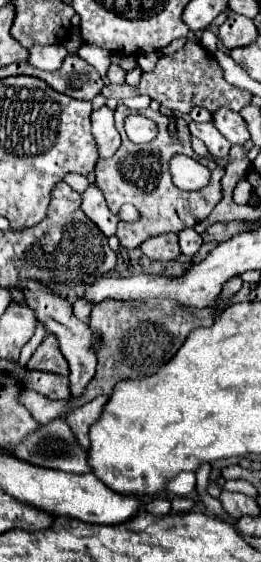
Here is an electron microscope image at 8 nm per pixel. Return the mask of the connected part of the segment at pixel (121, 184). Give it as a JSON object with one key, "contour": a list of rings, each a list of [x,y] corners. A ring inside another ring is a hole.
{"contour":[[[118,105],[116,113],[114,113],[114,121],[116,121],[118,133],[122,135],[122,145],[116,151],[114,157],[96,163],[96,185],[104,193],[104,197],[108,201],[108,209],[114,215],[120,211],[120,207],[124,203],[132,203],[140,211],[140,217],[136,221],[132,221],[132,223],[120,221],[118,231],[116,231],[116,237],[120,239],[120,245],[126,247],[126,249],[134,249],[134,247],[140,247],[148,237],[168,233],[168,231],[180,233],[182,229],[194,227],[196,223],[204,221],[210,215],[210,211],[216,207],[216,203],[222,199],[221,179],[224,176],[224,169],[220,165],[216,165],[214,161],[200,159],[192,151],[190,131],[188,131],[186,121],[178,119],[180,129],[176,131],[178,133],[178,139],[176,139],[168,131],[170,119],[160,115],[158,111],[152,111],[152,109],[148,109],[148,117],[158,121],[158,137],[154,141],[146,143],[146,145],[134,145],[126,137],[126,131],[124,131],[124,119],[126,119],[128,113],[130,113],[130,109],[126,105]],[[176,153],[194,155],[196,159],[200,159],[200,163],[204,163],[210,169],[210,183],[204,189],[198,189],[198,191],[176,189],[176,185],[170,179],[170,171],[168,171],[168,159]],[[154,193],[158,193],[158,195],[154,195]]]}

